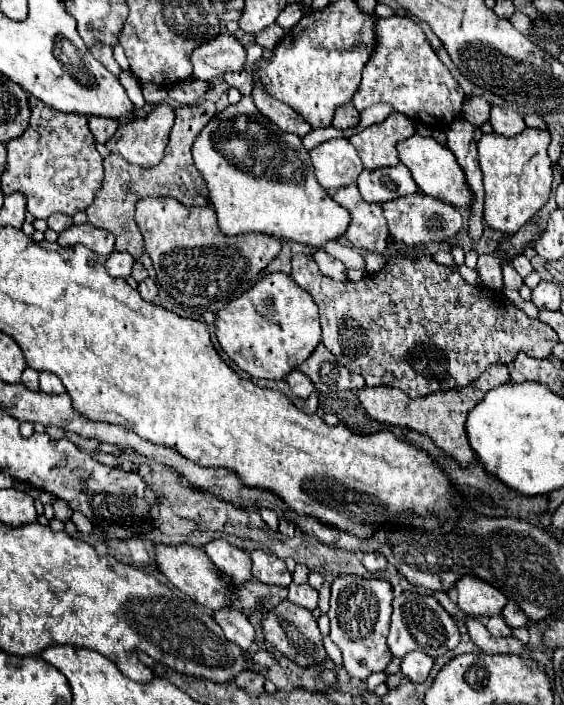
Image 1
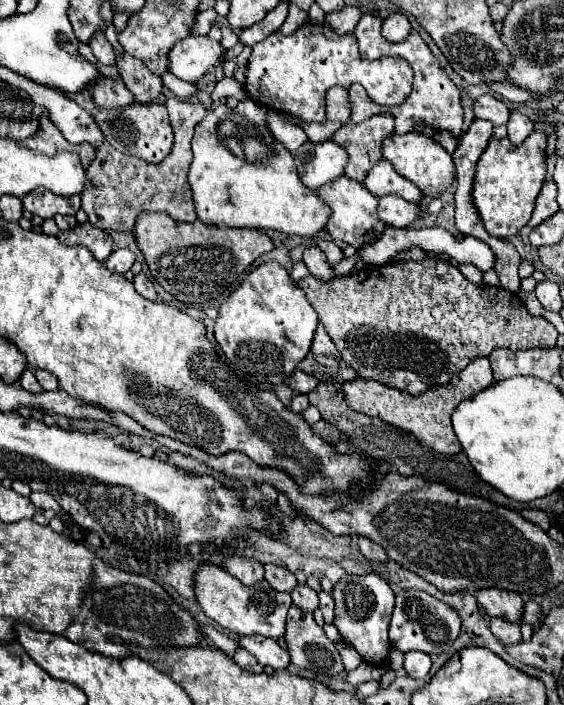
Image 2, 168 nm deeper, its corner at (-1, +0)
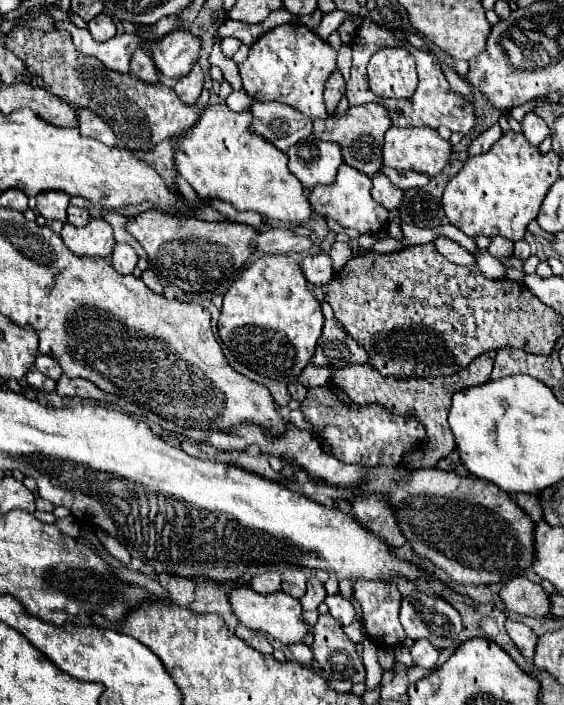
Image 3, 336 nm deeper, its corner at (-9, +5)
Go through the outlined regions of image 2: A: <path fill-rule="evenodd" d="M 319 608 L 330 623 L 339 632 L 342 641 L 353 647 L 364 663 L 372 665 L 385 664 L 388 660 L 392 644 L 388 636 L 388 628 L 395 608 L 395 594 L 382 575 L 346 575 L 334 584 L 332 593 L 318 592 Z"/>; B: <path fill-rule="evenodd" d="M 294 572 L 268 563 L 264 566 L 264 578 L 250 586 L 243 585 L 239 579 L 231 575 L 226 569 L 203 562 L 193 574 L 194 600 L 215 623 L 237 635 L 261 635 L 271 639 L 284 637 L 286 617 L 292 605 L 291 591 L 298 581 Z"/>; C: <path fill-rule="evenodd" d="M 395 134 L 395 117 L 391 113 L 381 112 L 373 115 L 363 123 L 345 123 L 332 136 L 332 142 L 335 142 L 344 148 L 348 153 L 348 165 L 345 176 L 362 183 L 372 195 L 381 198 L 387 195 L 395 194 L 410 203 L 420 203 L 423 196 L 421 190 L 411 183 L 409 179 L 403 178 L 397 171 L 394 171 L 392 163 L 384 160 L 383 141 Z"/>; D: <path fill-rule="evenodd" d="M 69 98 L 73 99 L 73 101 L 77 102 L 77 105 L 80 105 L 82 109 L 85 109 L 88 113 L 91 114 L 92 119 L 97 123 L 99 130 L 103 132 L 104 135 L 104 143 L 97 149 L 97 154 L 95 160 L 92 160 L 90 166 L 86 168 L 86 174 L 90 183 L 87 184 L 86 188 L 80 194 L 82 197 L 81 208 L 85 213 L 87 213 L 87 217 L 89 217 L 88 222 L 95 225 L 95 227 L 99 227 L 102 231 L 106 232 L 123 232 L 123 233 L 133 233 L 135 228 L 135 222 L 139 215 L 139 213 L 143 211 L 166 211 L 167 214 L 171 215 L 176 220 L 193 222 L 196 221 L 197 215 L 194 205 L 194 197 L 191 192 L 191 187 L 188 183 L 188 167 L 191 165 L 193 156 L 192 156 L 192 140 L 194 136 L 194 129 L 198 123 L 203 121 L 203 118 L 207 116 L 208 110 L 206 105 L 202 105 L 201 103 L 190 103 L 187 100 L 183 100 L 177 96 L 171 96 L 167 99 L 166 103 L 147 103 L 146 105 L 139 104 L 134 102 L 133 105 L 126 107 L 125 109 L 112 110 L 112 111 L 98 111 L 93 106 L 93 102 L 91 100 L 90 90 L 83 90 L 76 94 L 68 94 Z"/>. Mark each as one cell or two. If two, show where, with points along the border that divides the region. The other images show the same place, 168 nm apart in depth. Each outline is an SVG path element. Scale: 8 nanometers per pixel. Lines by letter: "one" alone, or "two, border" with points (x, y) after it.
A: two, border (332, 593), (333, 609), (332, 624)
B: two, border (264, 577), (276, 590), (285, 591), (289, 594)
C: two, border (384, 160), (380, 160), (364, 176), (362, 182)
D: two, border (165, 104), (173, 141), (168, 153), (158, 162), (151, 163), (124, 154), (104, 141)

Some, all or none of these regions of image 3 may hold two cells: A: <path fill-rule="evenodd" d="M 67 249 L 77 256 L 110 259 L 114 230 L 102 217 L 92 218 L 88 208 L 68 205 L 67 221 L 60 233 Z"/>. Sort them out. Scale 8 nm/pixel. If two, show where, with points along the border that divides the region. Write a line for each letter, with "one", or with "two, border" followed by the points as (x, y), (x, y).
A: two, border (91, 218), (80, 226), (68, 221), (66, 222)

